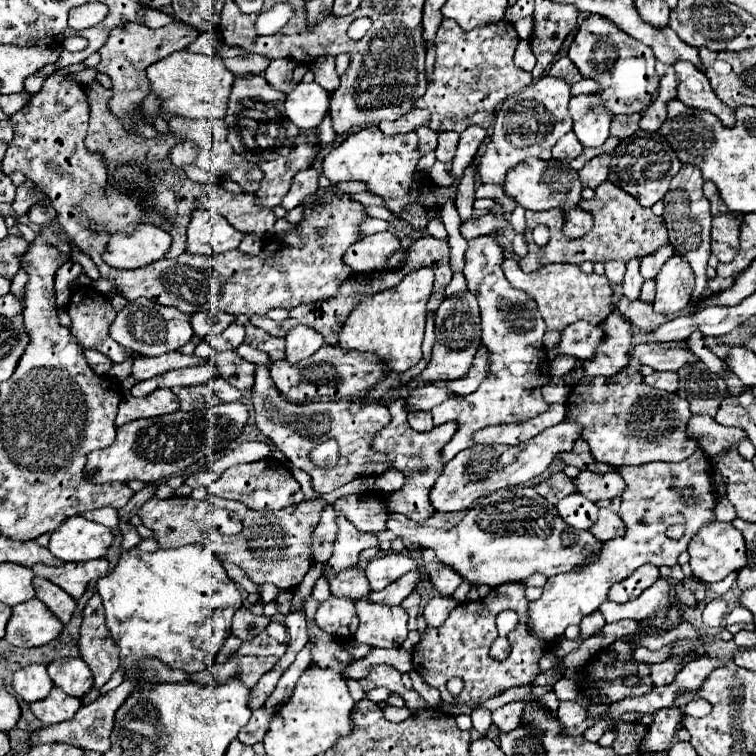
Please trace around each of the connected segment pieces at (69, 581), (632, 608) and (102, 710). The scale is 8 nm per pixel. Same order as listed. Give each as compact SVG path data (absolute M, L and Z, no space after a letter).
M104 558L76 562L76 564L66 562L62 566L44 566L44 564L32 566L32 572L36 576L44 576L46 580L52 580L56 586L68 592L74 600L78 600L84 594L90 580L104 576L106 570L108 570L108 562Z
M658 578L650 588L646 588L638 598L634 598L630 602L616 604L616 602L606 600L600 606L600 612L606 618L606 622L618 622L618 620L624 620L624 618L648 620L656 612L670 610L672 602L674 602L672 592L674 592L672 584L666 578Z
M126 678L118 688L110 690L108 694L100 696L96 702L82 706L76 716L68 722L60 722L60 724L52 724L42 728L38 734L30 736L31 746L34 744L44 744L52 742L66 742L66 744L74 744L78 748L84 750L94 750L94 752L104 752L110 748L110 734L112 734L112 726L114 726L114 714L116 710L124 704L124 700L130 696L130 692L136 688L136 682L132 682L132 678Z

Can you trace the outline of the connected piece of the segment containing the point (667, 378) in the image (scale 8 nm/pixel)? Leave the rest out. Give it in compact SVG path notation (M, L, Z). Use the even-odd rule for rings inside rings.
M654 372L650 376L644 376L644 382L652 388L660 388L660 390L666 390L666 392L676 392L678 374L676 372Z

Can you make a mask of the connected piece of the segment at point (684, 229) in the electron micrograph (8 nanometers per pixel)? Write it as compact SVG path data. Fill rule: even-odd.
M686 164L672 178L670 190L664 196L664 222L666 222L668 234L670 234L670 244L674 246L674 250L680 256L688 258L688 262L690 262L690 266L694 270L694 276L696 276L696 288L694 288L694 294L692 294L692 302L688 304L690 308L694 308L698 304L700 296L706 290L706 282L708 282L708 278L706 278L706 262L708 262L708 256L710 256L712 216L710 216L710 202L704 198L702 186L704 186L704 180L702 180L700 170L696 166Z

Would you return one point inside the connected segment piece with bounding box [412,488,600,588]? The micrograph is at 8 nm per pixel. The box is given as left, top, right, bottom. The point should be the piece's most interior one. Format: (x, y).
(520, 533)

